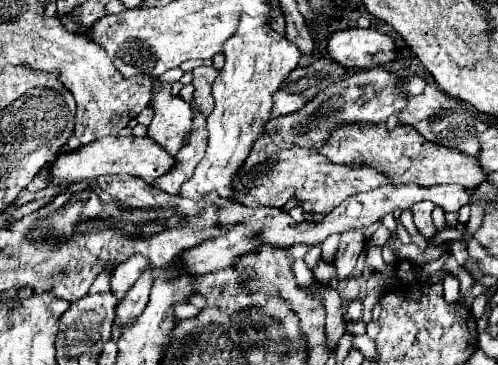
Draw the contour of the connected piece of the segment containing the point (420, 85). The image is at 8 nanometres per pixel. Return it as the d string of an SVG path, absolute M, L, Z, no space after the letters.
M409 77L409 79L405 81L405 91L407 91L409 95L421 95L425 87L427 87L427 81L421 79L421 77Z

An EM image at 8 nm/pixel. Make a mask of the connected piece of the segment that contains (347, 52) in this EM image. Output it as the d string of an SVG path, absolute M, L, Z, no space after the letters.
M343 29L327 39L327 53L347 69L373 69L395 59L393 39L377 29Z

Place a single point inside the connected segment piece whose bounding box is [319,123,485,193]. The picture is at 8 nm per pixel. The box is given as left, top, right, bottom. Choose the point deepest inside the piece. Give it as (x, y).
(405, 156)

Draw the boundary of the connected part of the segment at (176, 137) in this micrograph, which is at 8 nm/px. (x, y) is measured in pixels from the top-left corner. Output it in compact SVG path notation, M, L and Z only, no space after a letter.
M153 79L153 111L155 117L149 125L149 137L169 153L177 153L191 133L193 113L187 101L171 95L171 85Z

